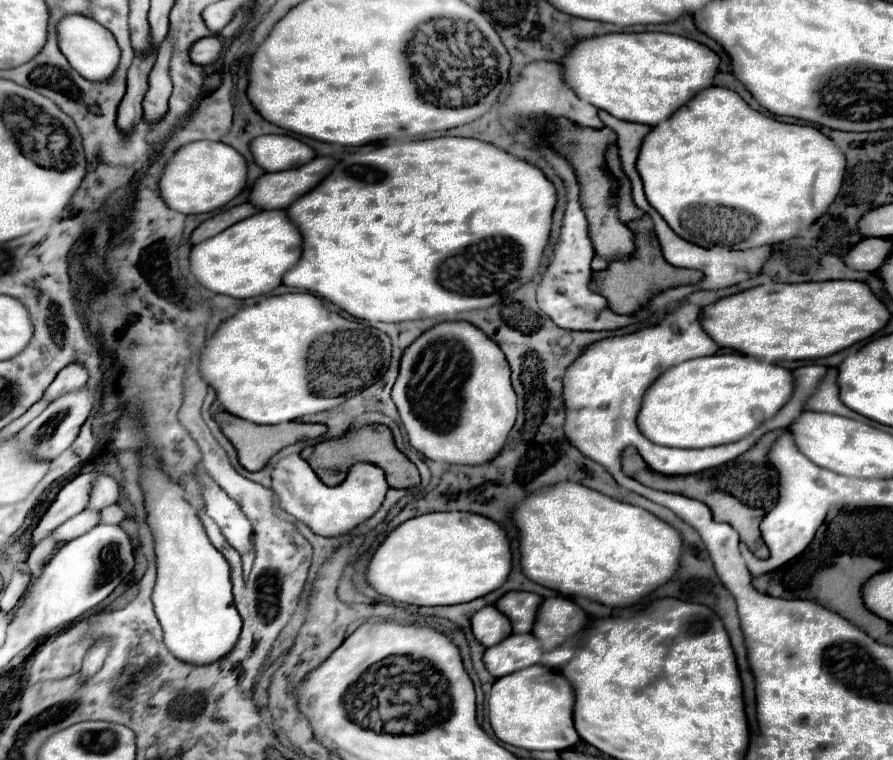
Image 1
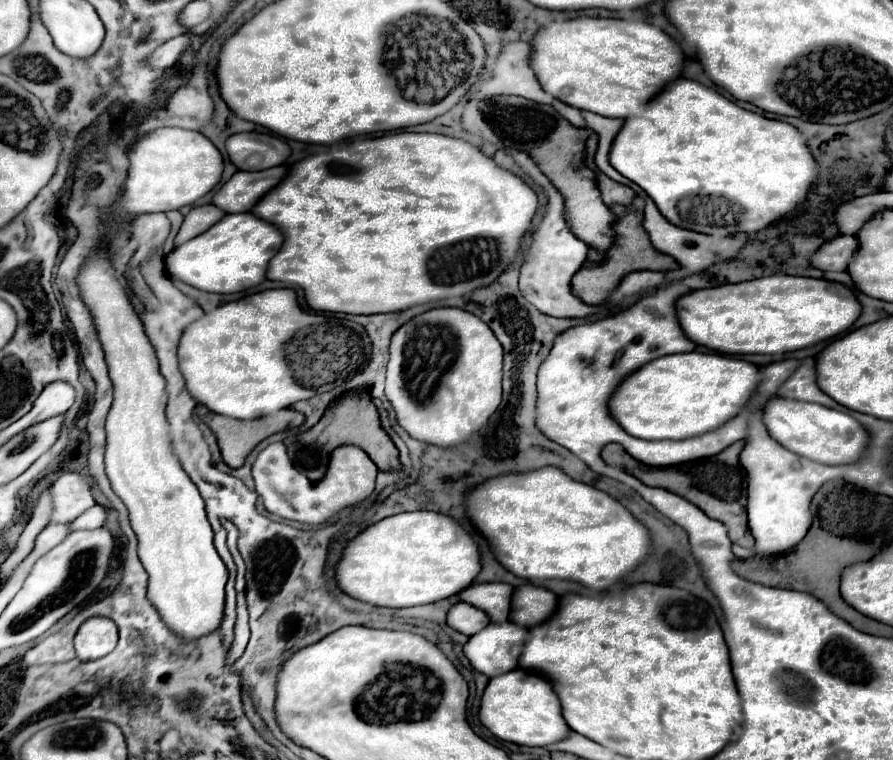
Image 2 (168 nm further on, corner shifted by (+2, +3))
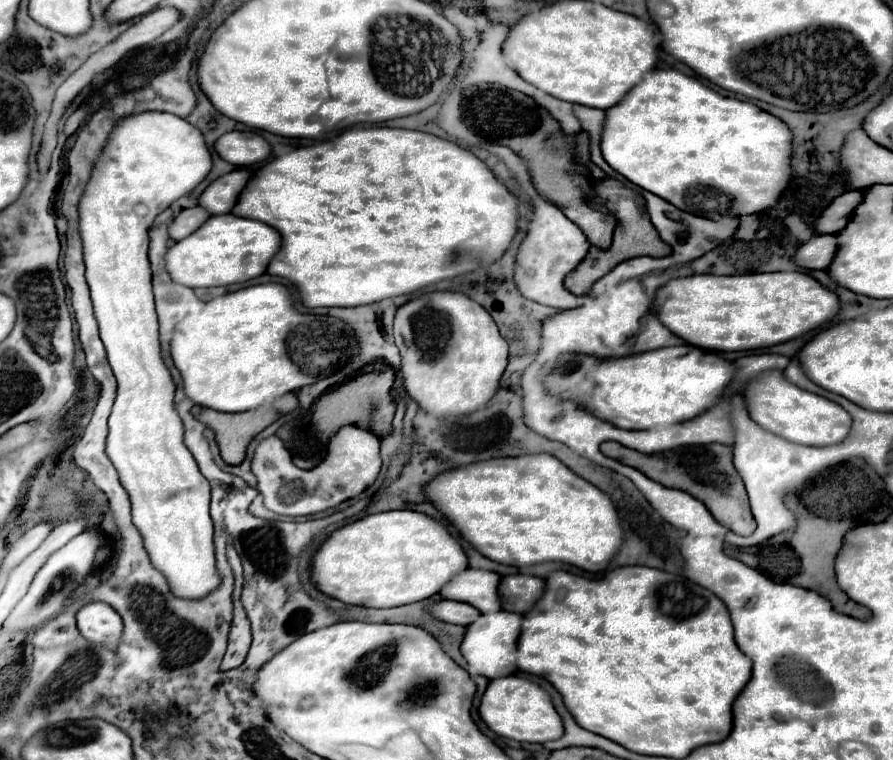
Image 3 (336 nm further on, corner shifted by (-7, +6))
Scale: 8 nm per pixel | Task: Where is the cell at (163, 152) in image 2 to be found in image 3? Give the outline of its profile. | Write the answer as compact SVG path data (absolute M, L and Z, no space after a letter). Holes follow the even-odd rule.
M143 111L127 115L113 125L107 143L95 161L91 179L87 181L79 199L79 235L83 241L87 283L91 289L95 317L99 321L101 341L105 343L109 365L119 385L109 417L107 455L119 473L121 485L131 497L133 525L143 535L151 563L167 577L171 591L183 599L205 597L219 585L213 555L213 521L209 517L211 489L209 481L201 475L191 451L183 443L183 423L173 407L175 385L161 359L147 249L149 227L153 225L153 219L175 199L191 193L209 171L211 153L197 127L171 113Z

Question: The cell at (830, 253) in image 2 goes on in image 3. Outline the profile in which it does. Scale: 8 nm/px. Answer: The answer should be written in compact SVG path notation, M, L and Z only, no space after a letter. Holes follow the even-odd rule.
M819 235L819 237L811 237L807 243L803 243L797 249L793 261L795 261L795 265L799 265L803 269L827 269L835 251L837 251L835 235Z

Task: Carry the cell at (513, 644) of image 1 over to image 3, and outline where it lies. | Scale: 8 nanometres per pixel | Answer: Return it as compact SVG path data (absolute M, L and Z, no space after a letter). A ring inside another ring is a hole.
M511 611L483 613L477 617L477 621L469 623L465 627L465 635L461 641L461 655L465 657L469 667L487 679L507 677L507 675L515 673L513 655L515 655L515 645L517 645L521 623L523 623L523 617L519 613L511 613Z

